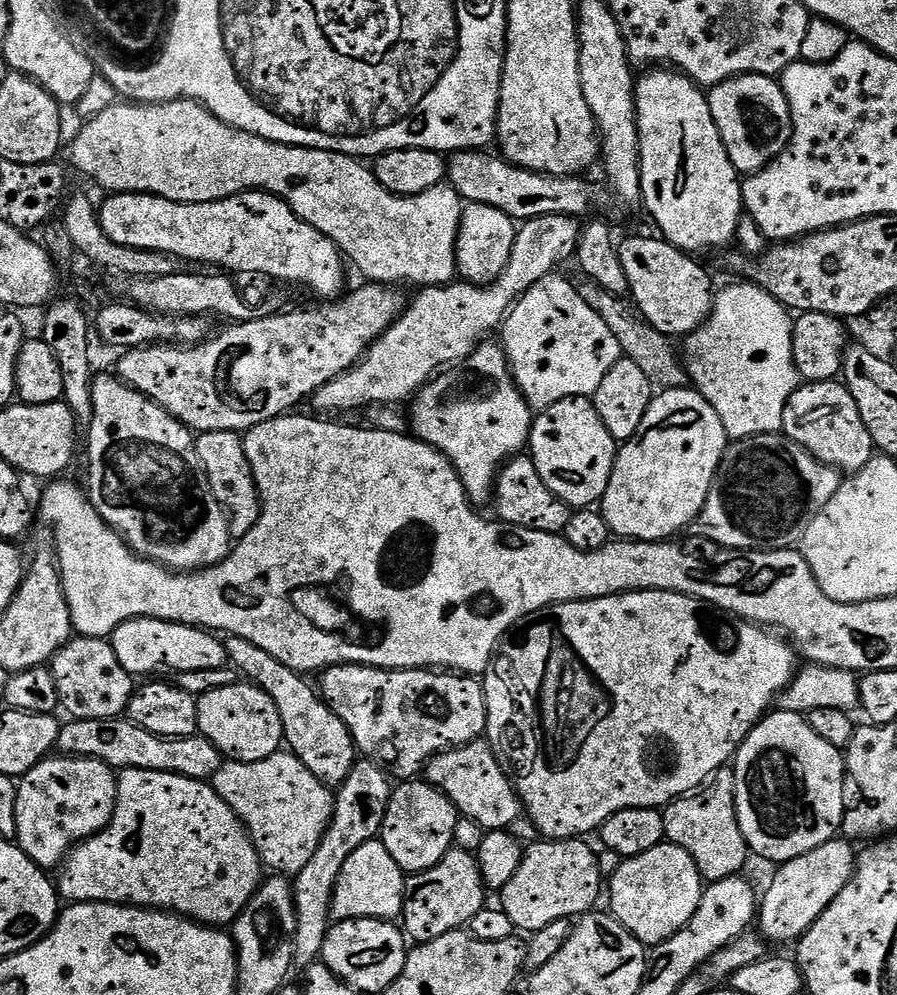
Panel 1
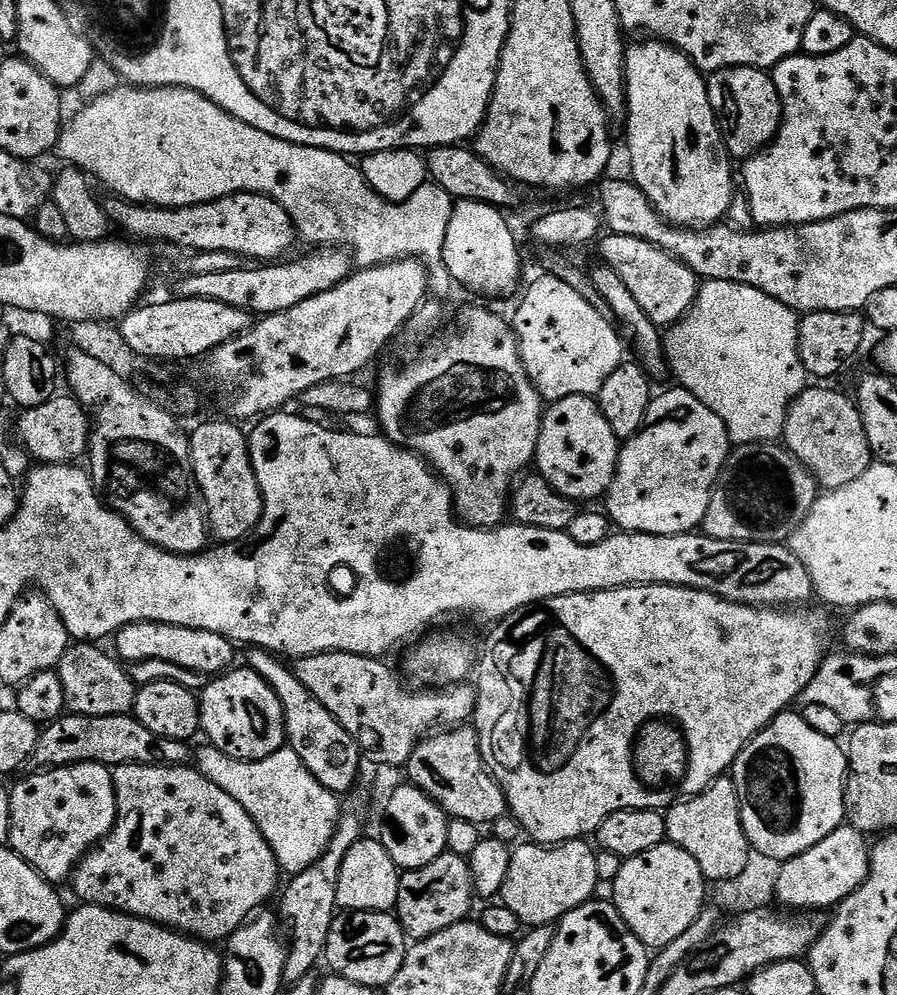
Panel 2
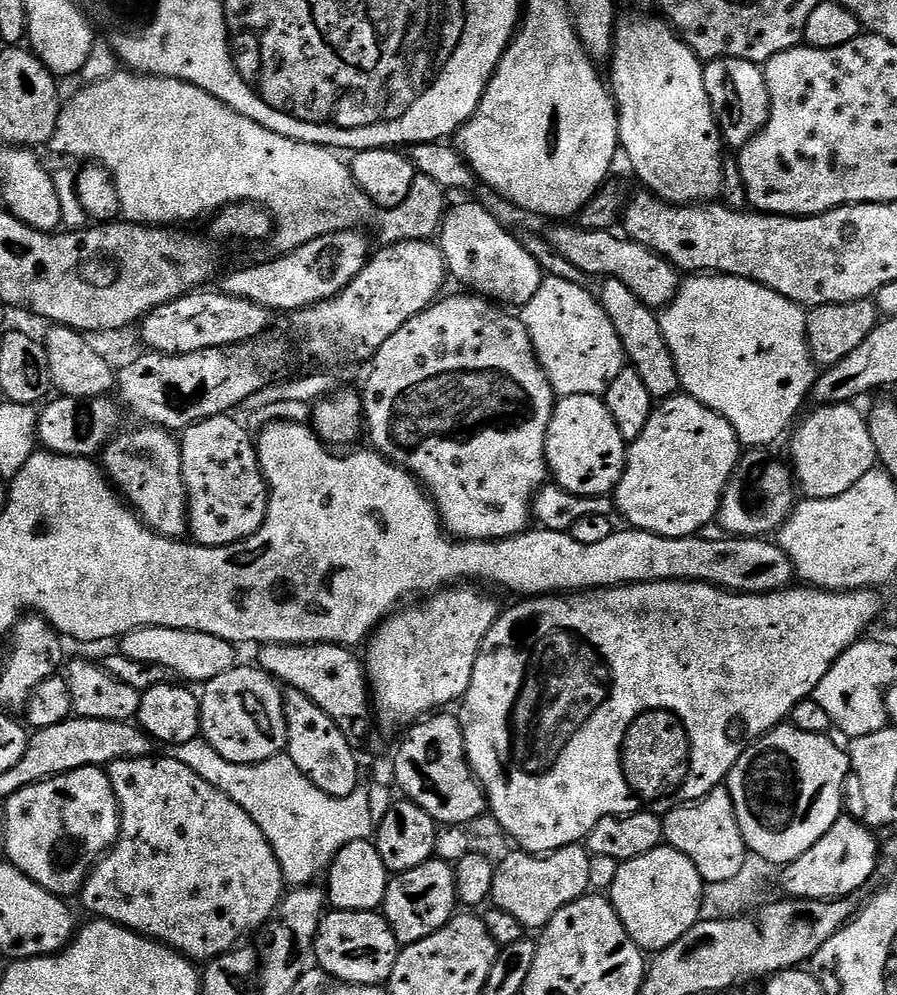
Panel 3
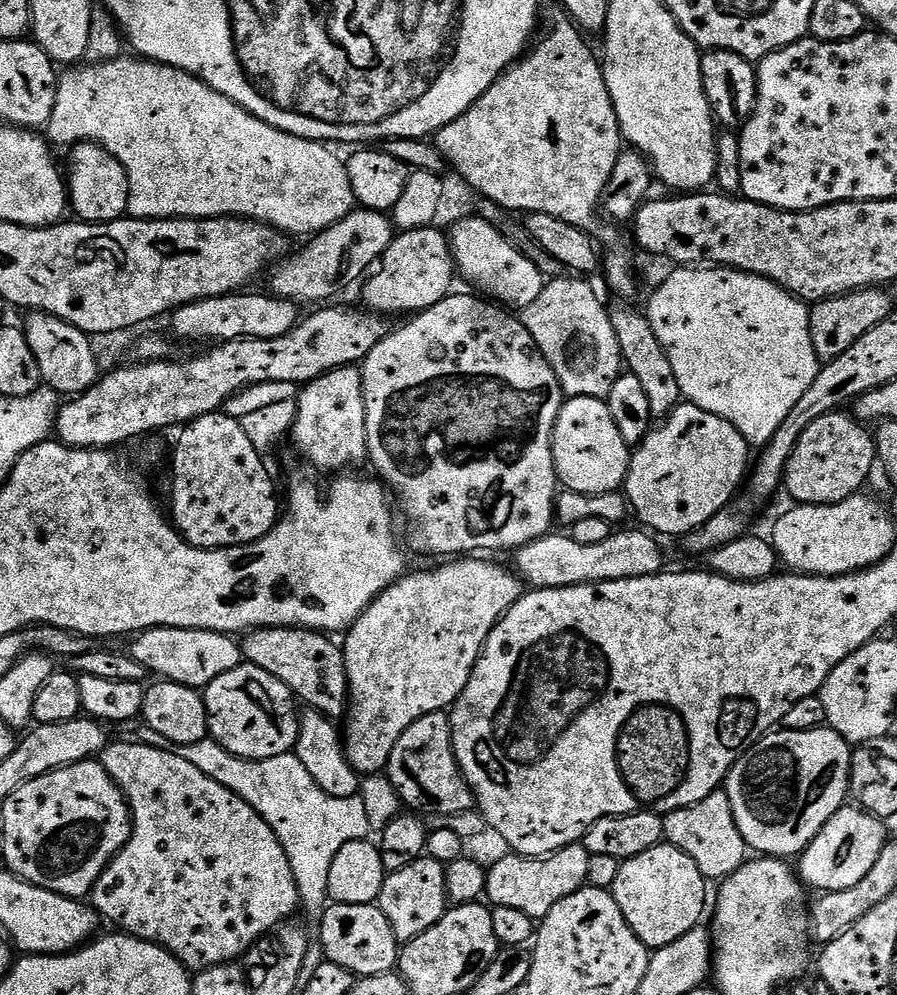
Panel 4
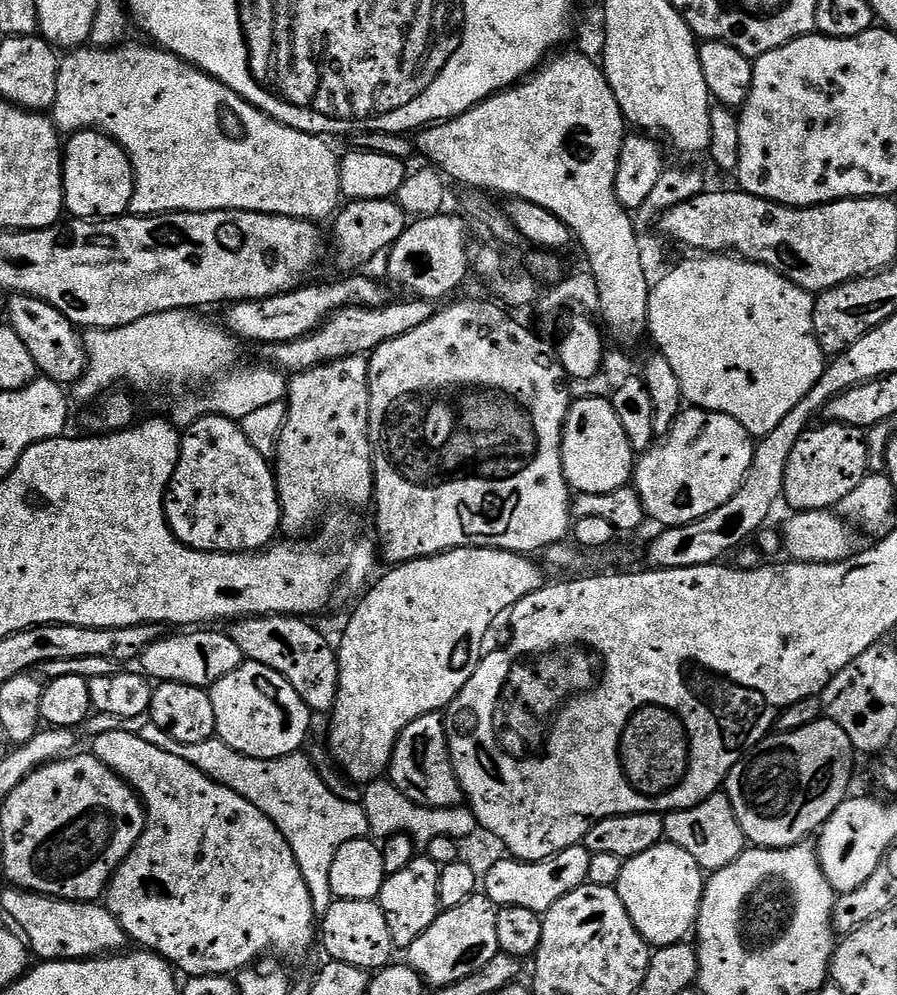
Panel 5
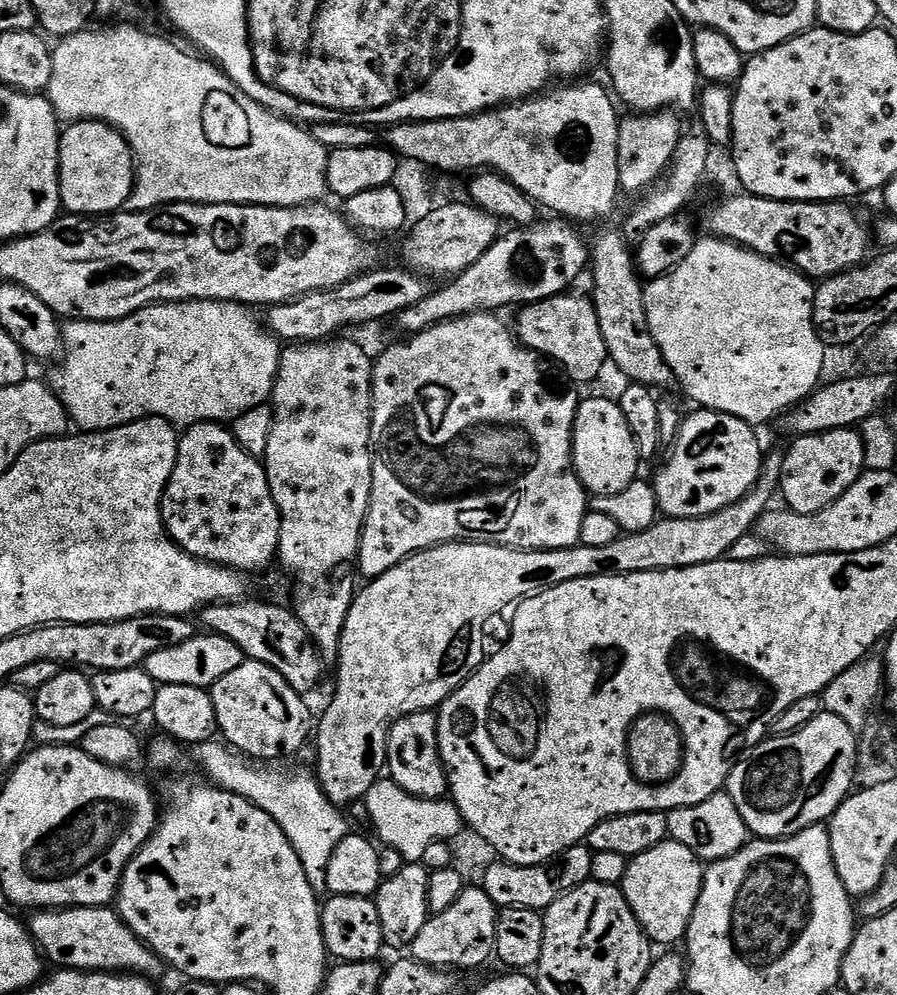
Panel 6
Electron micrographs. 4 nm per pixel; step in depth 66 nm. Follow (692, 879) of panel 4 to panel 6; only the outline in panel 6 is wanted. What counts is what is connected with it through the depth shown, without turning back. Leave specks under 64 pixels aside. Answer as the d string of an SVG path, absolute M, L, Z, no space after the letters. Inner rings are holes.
M671 838L629 859L622 891L640 929L653 945L681 943L687 937L705 871L694 853Z

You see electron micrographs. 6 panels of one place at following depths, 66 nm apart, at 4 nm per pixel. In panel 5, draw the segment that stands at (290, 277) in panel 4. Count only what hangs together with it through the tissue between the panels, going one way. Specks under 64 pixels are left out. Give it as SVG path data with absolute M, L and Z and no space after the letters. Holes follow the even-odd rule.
M395 199L390 200L348 200L335 213L336 225L332 236L336 239L336 268L340 274L356 274L363 264L368 264L376 255L387 253L398 238L408 229L410 217L404 207Z

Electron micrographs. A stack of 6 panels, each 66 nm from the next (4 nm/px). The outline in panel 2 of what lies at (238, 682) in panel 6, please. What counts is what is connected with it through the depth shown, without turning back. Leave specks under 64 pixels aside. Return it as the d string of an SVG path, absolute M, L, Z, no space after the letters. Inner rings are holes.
M236 666L209 679L198 699L200 732L208 735L207 743L222 754L244 761L260 760L285 747L284 711L278 702L278 694L274 694L274 690L270 690L266 681L251 668Z

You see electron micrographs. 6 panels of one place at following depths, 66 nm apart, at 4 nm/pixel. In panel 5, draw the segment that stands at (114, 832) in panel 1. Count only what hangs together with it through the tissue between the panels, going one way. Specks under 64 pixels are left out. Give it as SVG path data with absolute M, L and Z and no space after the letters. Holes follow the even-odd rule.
M112 726L109 732L100 732L92 740L91 755L101 760L115 776L122 777L137 793L141 804L144 806L144 832L138 838L131 854L122 861L116 872L108 881L106 889L106 906L114 918L122 926L125 937L132 940L133 945L141 949L155 952L157 956L168 961L177 973L185 977L198 976L225 976L235 974L241 968L247 968L255 965L261 958L269 954L275 954L285 961L296 960L307 957L314 941L318 936L318 917L316 911L311 906L310 892L307 890L306 882L303 881L302 871L298 868L298 862L295 861L294 851L287 844L286 838L279 832L278 826L274 824L258 808L240 797L234 790L212 781L210 777L196 769L190 762L183 761L177 755L170 754L167 747L151 744L144 736L139 736L136 732L127 732L127 727Z

